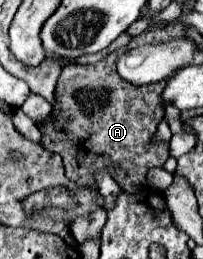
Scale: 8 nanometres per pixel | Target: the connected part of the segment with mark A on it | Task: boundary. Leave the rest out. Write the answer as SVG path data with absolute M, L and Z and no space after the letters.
M173 22L167 26L141 32L129 42L127 48L113 52L95 64L63 66L55 90L55 98L61 106L61 112L57 116L51 114L51 124L47 124L47 128L41 128L43 132L41 144L45 150L53 150L61 154L63 166L71 180L87 186L95 186L93 172L97 168L107 170L113 164L119 170L113 170L111 174L121 184L122 191L135 192L147 184L145 174L149 168L163 166L167 162L169 144L157 144L157 146L151 144L157 124L165 114L159 100L165 82L149 84L143 88L127 84L125 80L119 80L119 74L115 72L115 60L119 54L135 46L149 44L149 42L167 42L183 34L185 28L179 22Z

